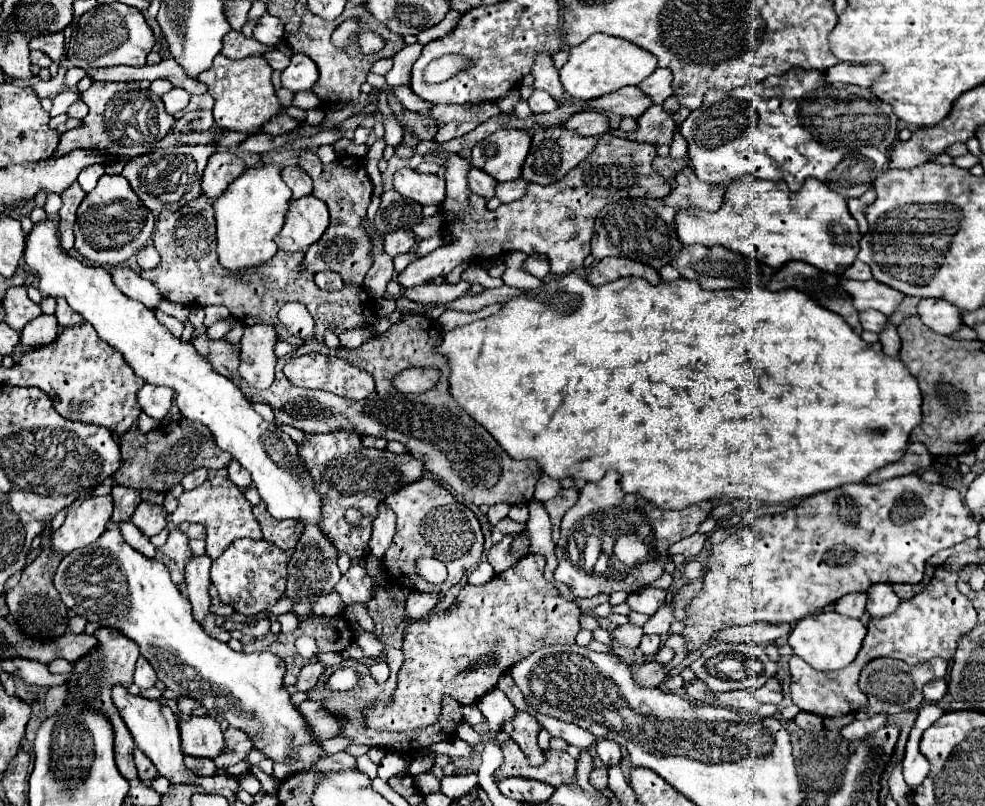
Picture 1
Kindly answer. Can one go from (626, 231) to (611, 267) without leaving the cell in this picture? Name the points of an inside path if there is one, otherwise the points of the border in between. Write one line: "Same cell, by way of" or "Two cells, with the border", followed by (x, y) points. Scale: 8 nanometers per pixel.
Two cells, with the border (595, 262), (604, 260), (608, 257), (628, 258), (649, 265), (651, 268), (654, 268), (656, 271), (658, 271)

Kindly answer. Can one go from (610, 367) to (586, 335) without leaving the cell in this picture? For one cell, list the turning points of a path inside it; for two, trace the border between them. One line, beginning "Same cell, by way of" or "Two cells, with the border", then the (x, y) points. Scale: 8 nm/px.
Same cell, by way of (604, 347)

